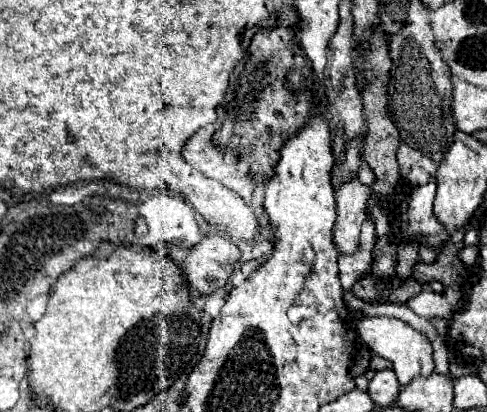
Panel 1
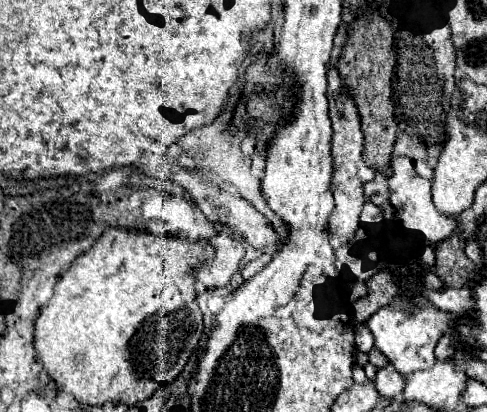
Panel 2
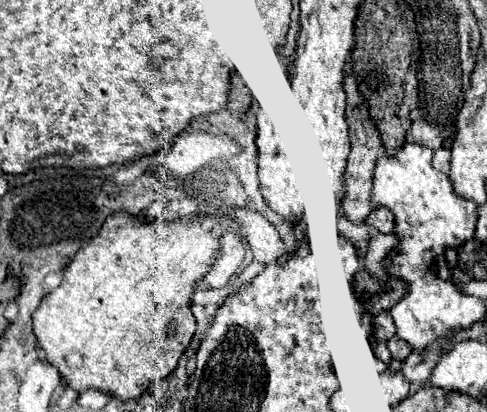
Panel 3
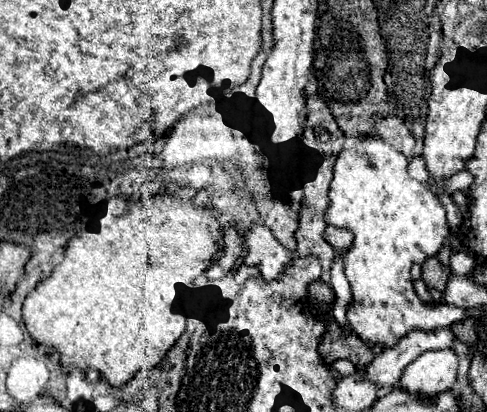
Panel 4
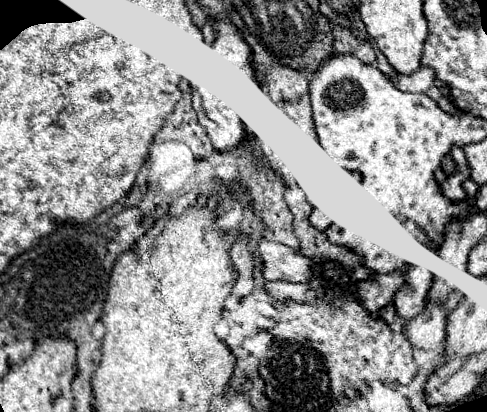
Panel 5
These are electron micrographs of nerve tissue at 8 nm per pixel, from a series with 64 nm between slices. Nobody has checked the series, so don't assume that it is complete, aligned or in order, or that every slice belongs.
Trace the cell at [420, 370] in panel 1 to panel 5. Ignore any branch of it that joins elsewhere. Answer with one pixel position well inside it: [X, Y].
[397, 139]

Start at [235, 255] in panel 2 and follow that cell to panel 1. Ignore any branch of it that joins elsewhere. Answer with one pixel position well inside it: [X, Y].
[208, 265]

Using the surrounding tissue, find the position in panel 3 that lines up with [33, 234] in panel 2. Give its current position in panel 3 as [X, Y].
[30, 237]

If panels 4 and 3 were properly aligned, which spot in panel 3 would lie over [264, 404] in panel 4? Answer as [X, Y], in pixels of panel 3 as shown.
[271, 406]

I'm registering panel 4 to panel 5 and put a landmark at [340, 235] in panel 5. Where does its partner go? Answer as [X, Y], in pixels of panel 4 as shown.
[335, 264]

